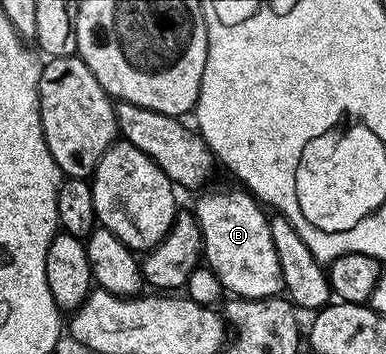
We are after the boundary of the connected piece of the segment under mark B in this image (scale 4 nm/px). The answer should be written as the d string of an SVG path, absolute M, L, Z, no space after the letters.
M236 190L217 191L214 195L201 195L197 199L195 214L205 242L204 262L216 273L222 288L230 296L266 299L272 295L281 295L285 283L271 237L270 216L248 191Z

